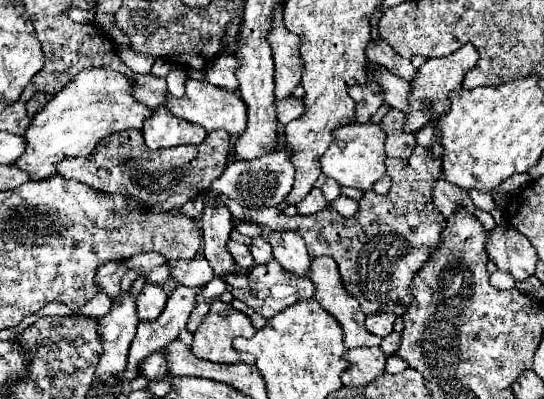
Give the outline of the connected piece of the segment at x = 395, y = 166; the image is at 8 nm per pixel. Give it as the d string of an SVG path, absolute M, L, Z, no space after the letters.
M439 143L433 149L415 145L409 159L387 157L387 175L393 181L393 187L387 195L377 195L373 191L365 191L359 201L359 211L353 217L339 215L333 207L325 207L313 215L293 215L287 217L279 207L263 207L263 209L247 209L229 197L221 197L229 207L231 215L239 221L251 221L261 229L297 229L311 257L329 255L335 259L345 289L359 299L365 315L391 311L401 315L409 303L409 281L417 269L429 259L429 253L439 243L441 231L445 227L445 219L437 213L435 205L429 201L429 189L433 181L441 177L441 153L443 147Z

